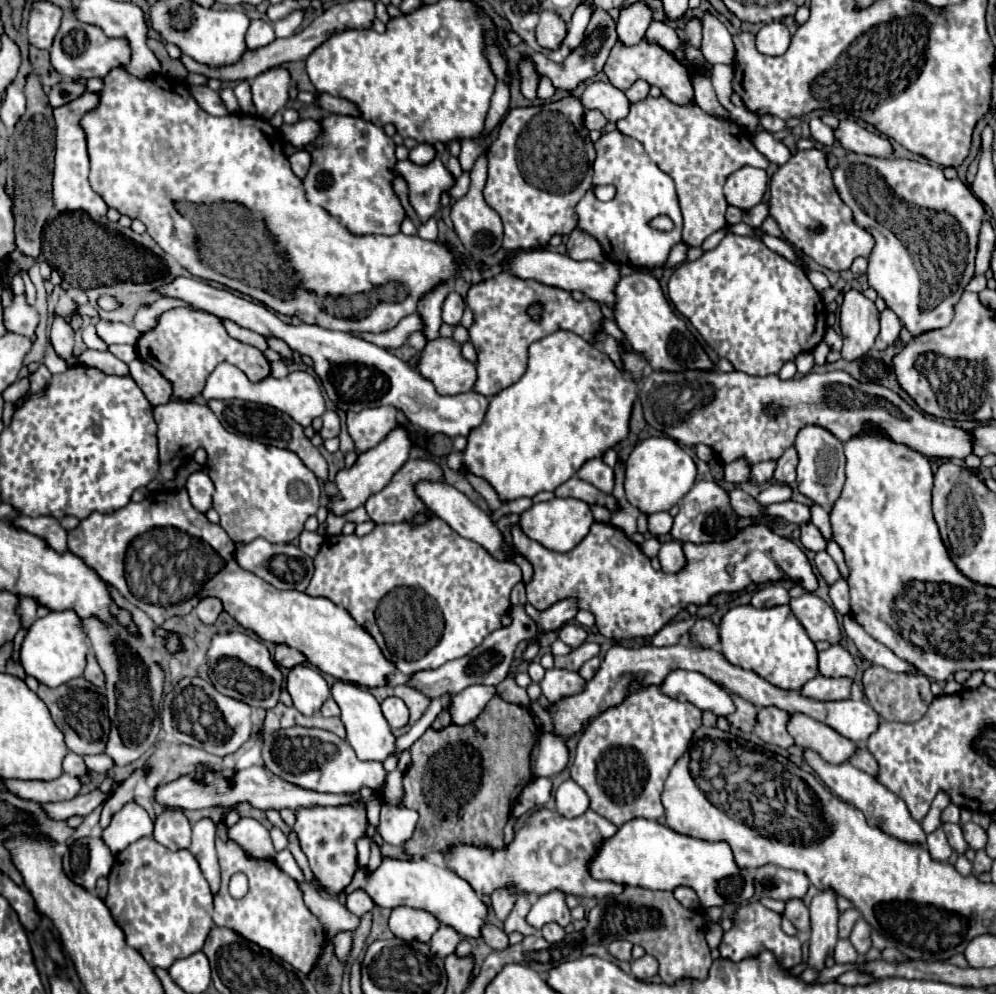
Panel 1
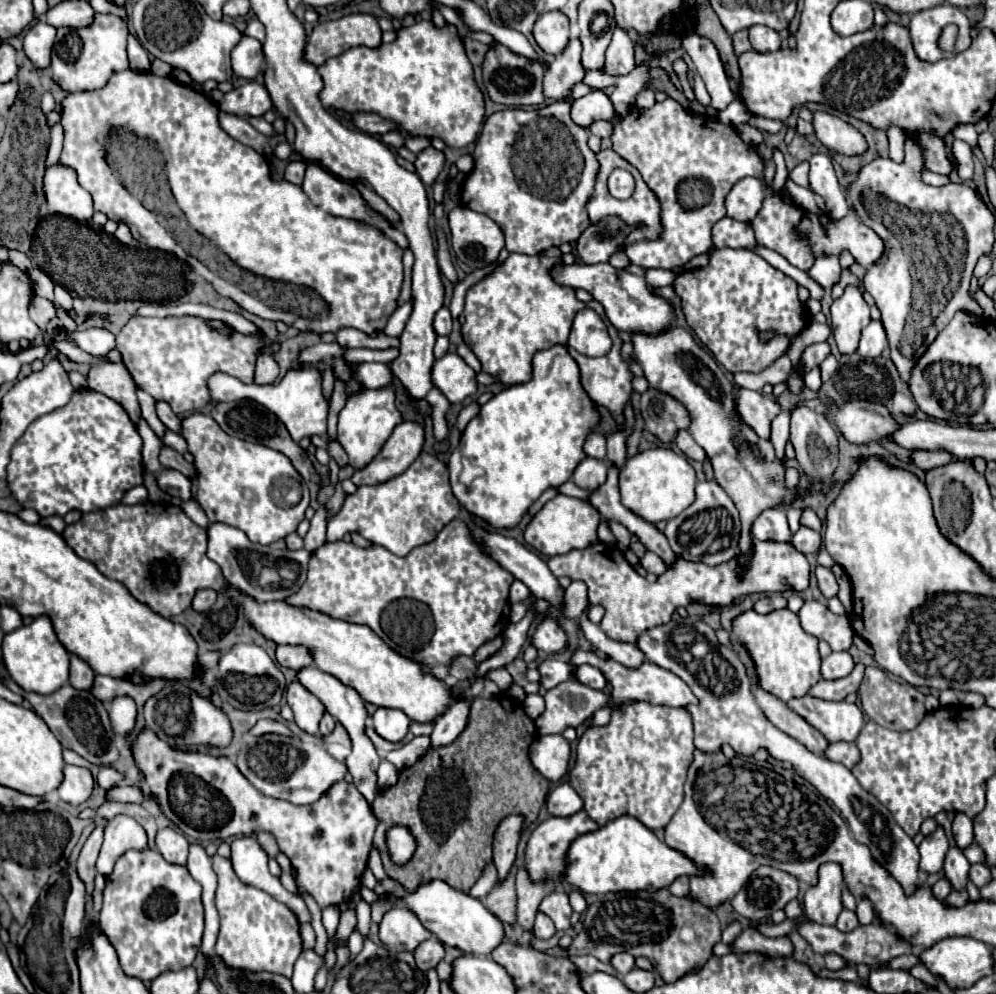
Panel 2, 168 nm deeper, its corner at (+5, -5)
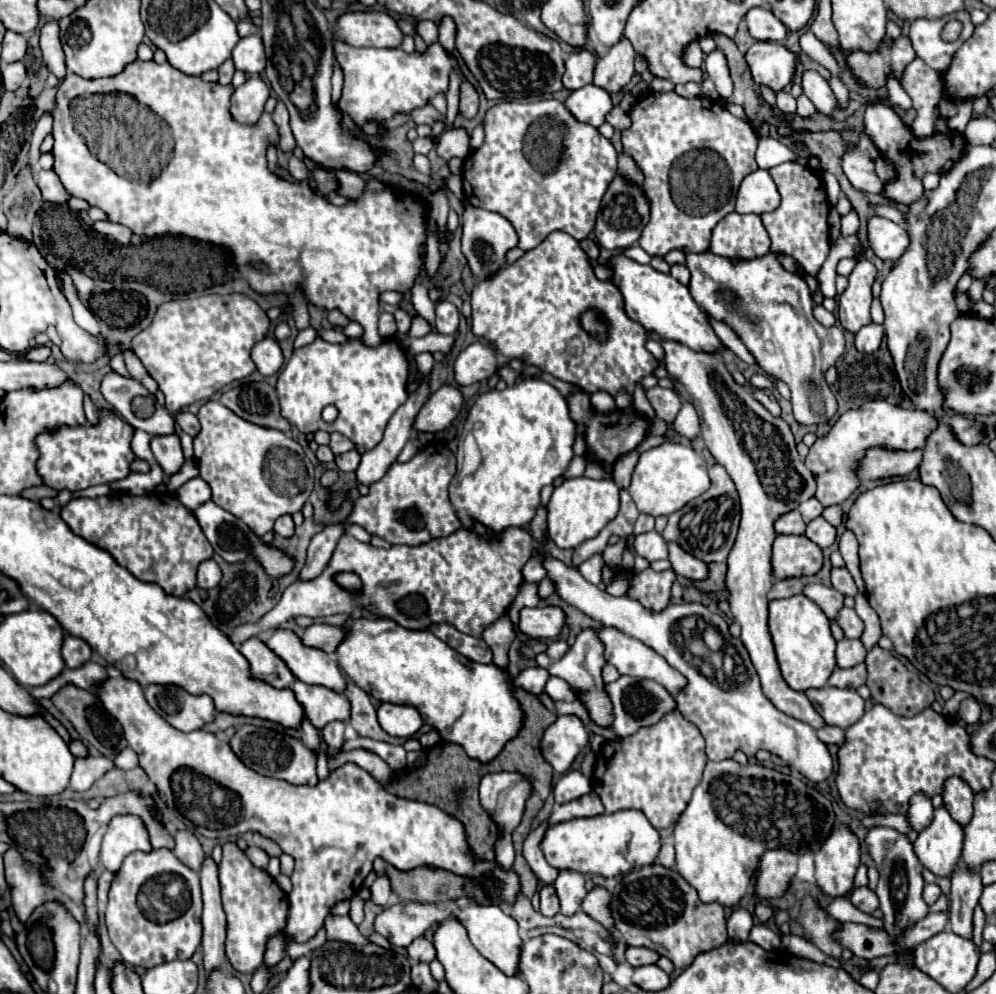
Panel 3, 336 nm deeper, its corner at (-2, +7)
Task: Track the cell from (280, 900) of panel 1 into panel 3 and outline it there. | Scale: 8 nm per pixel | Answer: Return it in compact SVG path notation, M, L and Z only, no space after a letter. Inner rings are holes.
M231 841L223 845L223 859L219 863L219 881L223 909L227 915L227 941L225 953L229 963L239 973L253 973L263 965L267 941L275 935L285 933L289 899L277 885L277 881L263 869L251 865L245 853Z

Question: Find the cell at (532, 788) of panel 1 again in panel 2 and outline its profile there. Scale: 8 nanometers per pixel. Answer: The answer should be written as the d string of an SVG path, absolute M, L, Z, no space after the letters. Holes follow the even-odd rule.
M510 815L510 817L502 819L502 823L496 829L496 835L494 835L494 865L498 869L500 881L506 879L510 867L514 865L522 821L524 819L518 817L518 815Z

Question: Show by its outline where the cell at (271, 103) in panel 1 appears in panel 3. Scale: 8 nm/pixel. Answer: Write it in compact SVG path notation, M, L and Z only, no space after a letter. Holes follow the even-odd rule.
M249 77L231 95L231 115L235 121L255 125L263 113L265 101L269 99L269 87L261 77Z

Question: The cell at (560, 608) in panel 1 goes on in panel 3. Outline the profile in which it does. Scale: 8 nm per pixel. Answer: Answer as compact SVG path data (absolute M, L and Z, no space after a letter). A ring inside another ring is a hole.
M593 555L591 559L587 559L585 563L579 565L579 573L593 585L597 585L601 581L601 569L603 569L603 557L601 555Z

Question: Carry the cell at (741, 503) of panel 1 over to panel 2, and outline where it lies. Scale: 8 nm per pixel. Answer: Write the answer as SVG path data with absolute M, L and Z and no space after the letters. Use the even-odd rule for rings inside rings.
M782 509L764 511L752 525L752 535L758 541L790 541L792 533L788 529L786 513Z

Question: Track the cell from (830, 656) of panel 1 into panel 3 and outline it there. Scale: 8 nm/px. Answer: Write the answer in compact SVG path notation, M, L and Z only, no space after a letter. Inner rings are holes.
M841 639L837 641L837 667L855 667L857 663L865 661L865 647L859 639Z

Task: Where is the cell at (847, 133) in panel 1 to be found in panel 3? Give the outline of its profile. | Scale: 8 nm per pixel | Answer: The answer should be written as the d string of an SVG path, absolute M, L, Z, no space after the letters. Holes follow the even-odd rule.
M815 71L803 73L803 93L811 99L815 109L823 115L833 115L833 111L837 109L837 99L829 83Z

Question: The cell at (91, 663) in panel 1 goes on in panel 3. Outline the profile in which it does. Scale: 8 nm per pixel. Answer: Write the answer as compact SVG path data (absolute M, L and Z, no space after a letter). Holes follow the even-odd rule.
M67 635L63 641L61 655L69 669L79 669L83 663L87 663L91 659L91 647L83 639Z

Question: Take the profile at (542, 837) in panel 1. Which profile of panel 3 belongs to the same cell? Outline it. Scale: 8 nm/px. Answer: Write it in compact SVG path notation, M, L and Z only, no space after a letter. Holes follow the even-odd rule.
M587 793L575 801L563 803L557 809L553 809L551 817L549 817L549 825L557 825L557 823L565 823L577 817L595 817L603 813L603 805L597 797L597 793Z

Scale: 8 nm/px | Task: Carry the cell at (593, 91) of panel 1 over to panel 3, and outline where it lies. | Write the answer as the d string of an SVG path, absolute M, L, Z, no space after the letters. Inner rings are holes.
M593 83L581 89L575 89L565 101L565 105L579 121L589 123L593 127L599 127L601 123L605 123L605 115L613 109L611 95Z

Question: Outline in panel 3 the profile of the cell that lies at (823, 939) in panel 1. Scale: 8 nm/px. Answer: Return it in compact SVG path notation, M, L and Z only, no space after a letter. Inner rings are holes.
M839 825L823 843L823 849L815 853L815 883L823 895L843 897L853 889L853 877L859 867L859 841L849 831L849 827Z

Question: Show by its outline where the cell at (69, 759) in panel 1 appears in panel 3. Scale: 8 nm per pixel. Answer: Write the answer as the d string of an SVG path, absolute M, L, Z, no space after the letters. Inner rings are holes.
M77 757L75 759L75 769L71 775L71 783L69 789L83 793L87 791L97 779L101 779L109 769L113 769L113 761L107 757Z

